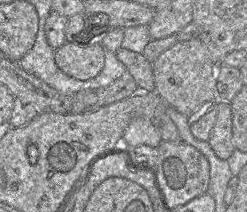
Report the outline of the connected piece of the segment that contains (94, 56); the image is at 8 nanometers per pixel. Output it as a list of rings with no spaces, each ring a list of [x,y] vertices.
[[[64,43],[54,51],[58,68],[70,77],[88,80],[96,77],[105,64],[105,49],[101,44],[78,45]]]

